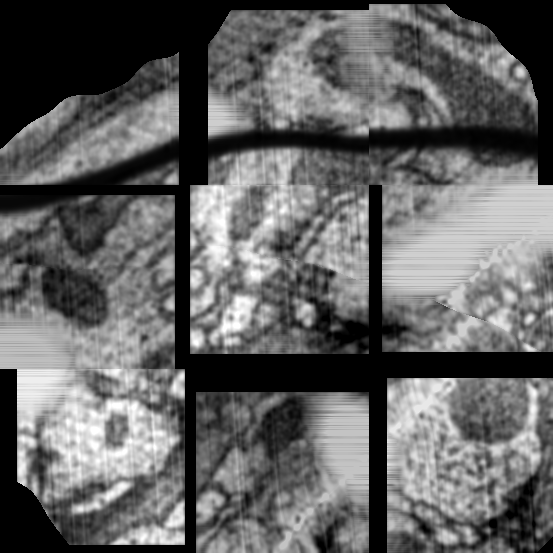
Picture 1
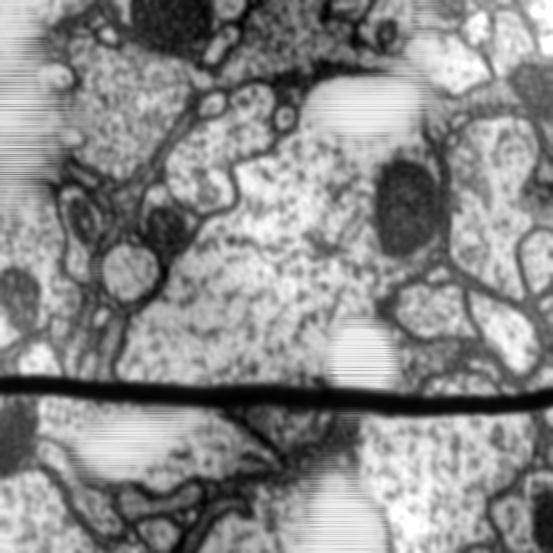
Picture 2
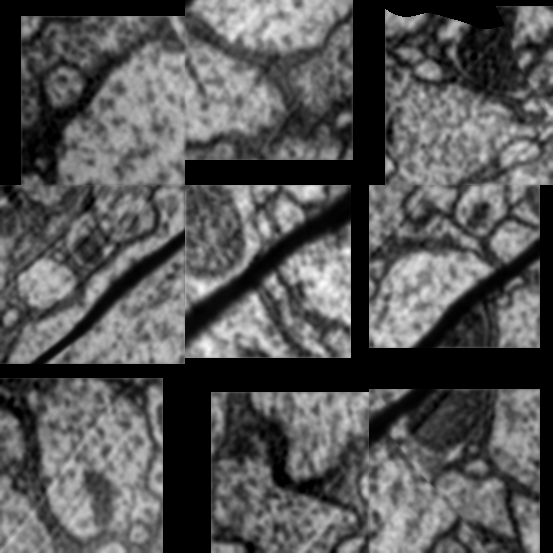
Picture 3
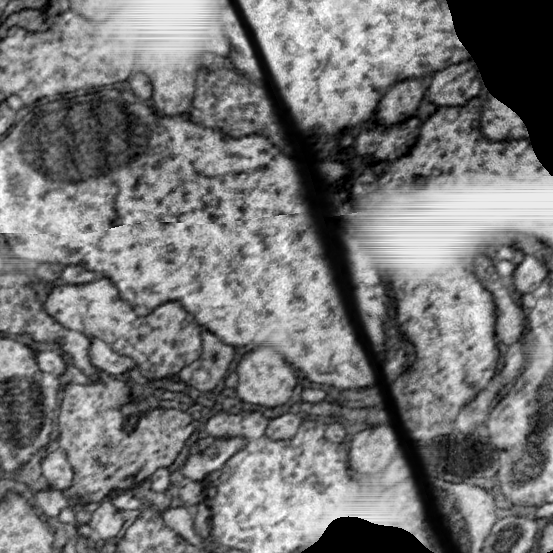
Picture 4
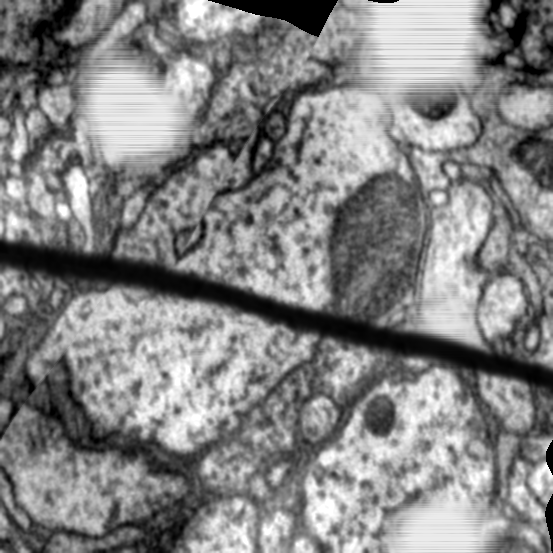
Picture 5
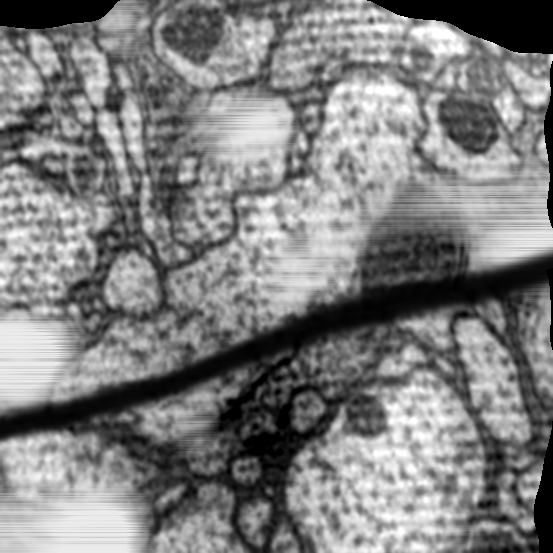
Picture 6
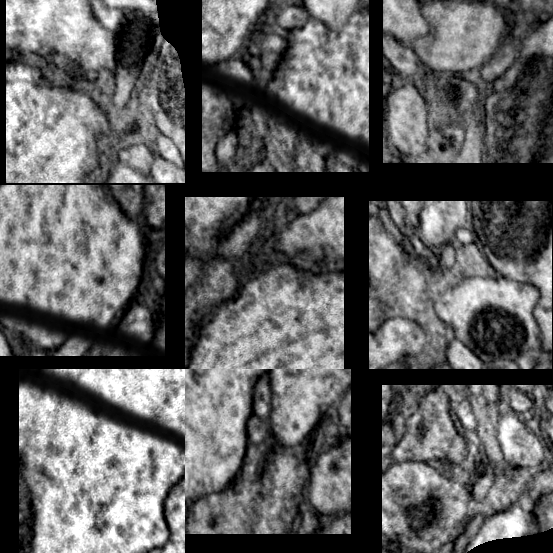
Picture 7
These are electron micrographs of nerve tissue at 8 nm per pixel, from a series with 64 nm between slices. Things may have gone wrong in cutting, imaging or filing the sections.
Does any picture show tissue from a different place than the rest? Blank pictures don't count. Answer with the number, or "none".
1

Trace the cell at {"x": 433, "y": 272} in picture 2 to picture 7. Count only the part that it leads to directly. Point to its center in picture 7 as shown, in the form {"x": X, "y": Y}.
{"x": 495, "y": 67}

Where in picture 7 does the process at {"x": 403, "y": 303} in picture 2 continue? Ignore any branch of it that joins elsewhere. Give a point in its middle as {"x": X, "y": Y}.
{"x": 460, "y": 35}

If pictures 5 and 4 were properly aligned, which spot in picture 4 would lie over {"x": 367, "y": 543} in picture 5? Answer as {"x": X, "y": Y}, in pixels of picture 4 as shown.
{"x": 368, "y": 53}

